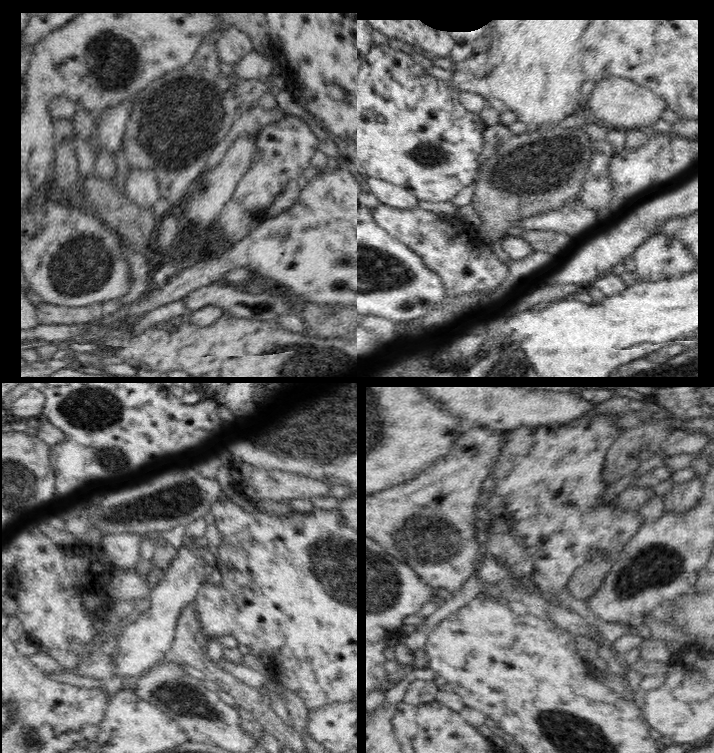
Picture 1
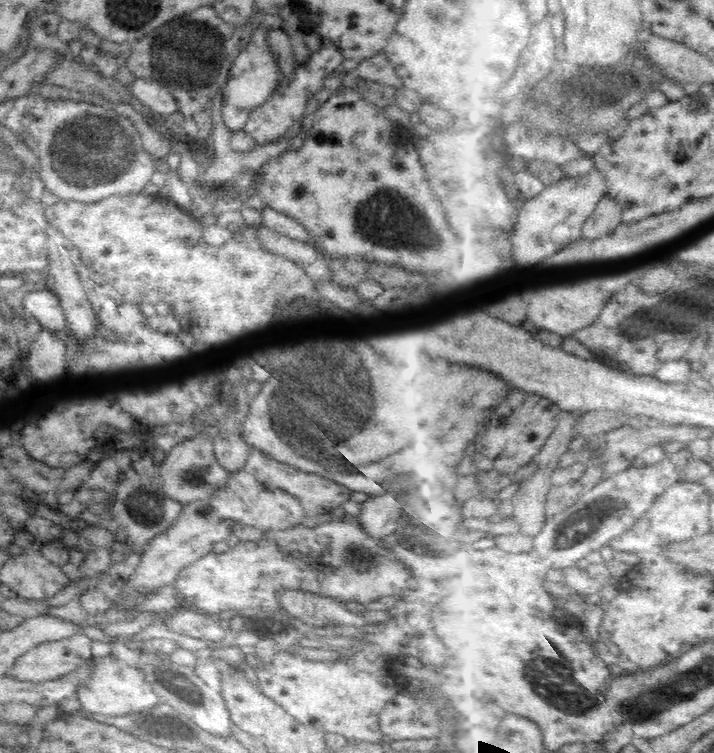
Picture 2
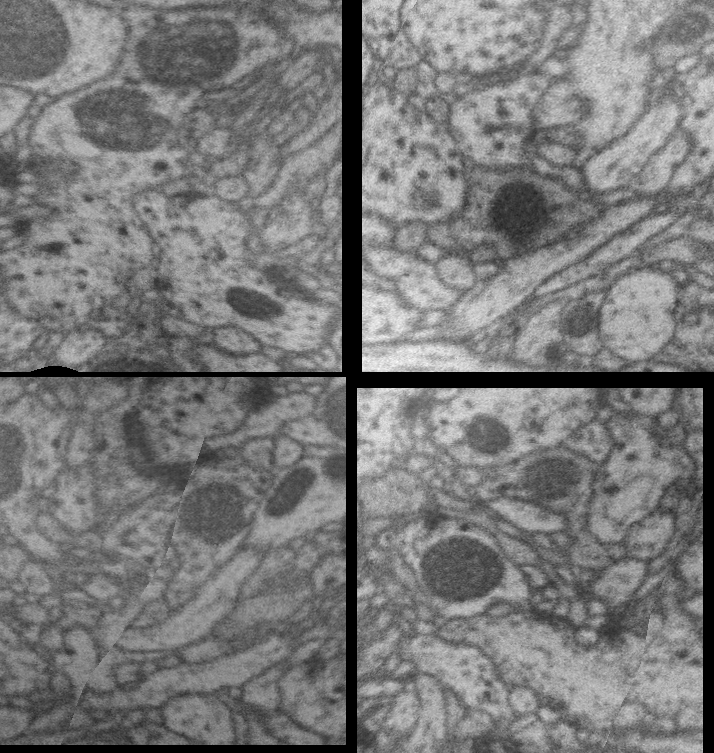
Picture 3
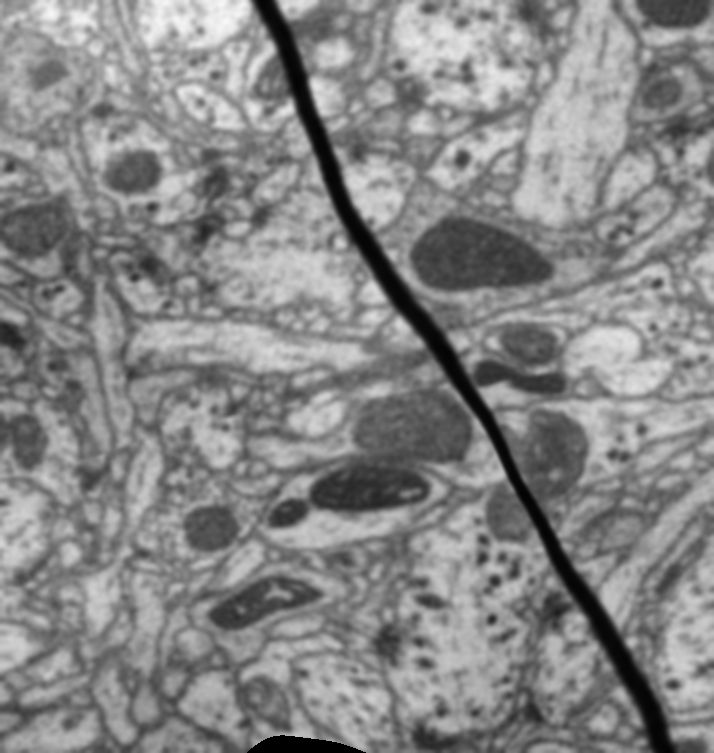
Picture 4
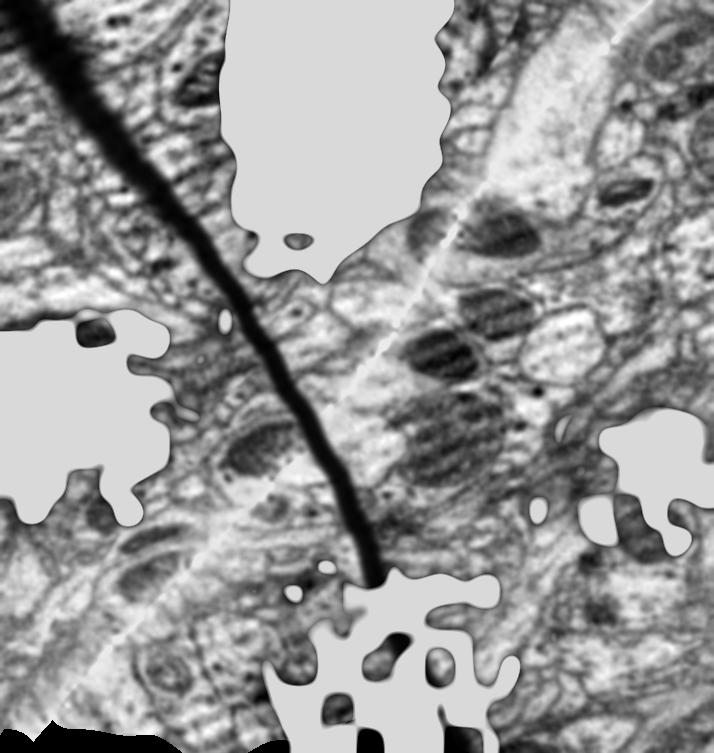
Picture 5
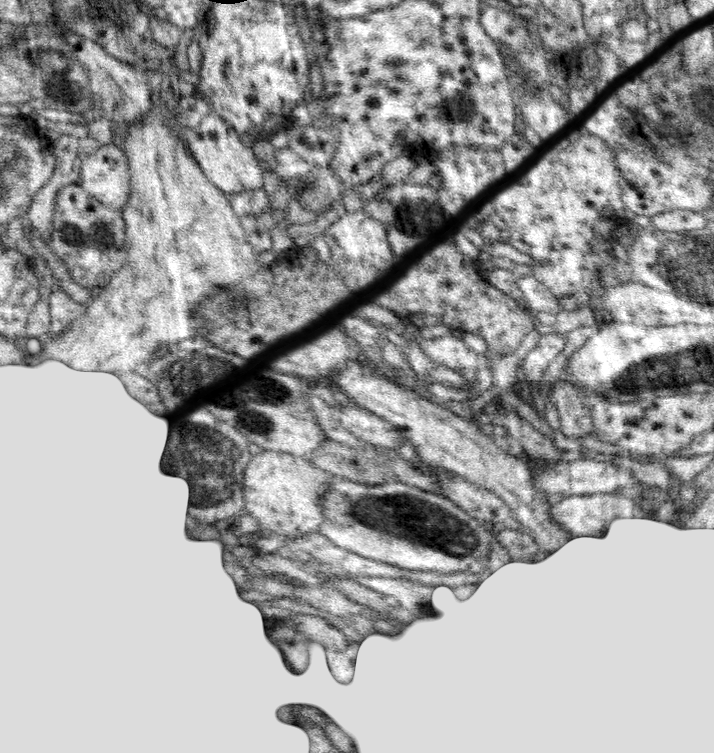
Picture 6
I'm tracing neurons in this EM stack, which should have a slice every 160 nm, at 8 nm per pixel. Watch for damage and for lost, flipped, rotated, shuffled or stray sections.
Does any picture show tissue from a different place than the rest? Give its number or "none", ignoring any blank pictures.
none

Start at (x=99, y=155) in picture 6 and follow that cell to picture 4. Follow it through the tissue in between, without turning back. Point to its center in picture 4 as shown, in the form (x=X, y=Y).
(x=636, y=170)

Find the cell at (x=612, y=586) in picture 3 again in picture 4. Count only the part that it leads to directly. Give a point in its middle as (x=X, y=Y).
(x=275, y=188)

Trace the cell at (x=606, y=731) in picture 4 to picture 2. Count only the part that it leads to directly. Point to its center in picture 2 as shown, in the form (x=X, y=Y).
(x=522, y=740)

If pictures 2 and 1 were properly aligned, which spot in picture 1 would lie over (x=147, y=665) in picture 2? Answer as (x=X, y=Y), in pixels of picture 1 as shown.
(x=180, y=709)

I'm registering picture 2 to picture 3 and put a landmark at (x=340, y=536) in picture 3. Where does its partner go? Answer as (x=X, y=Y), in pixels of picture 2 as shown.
(x=279, y=554)

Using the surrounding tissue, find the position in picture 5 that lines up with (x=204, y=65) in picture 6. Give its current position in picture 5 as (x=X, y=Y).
(x=477, y=54)

